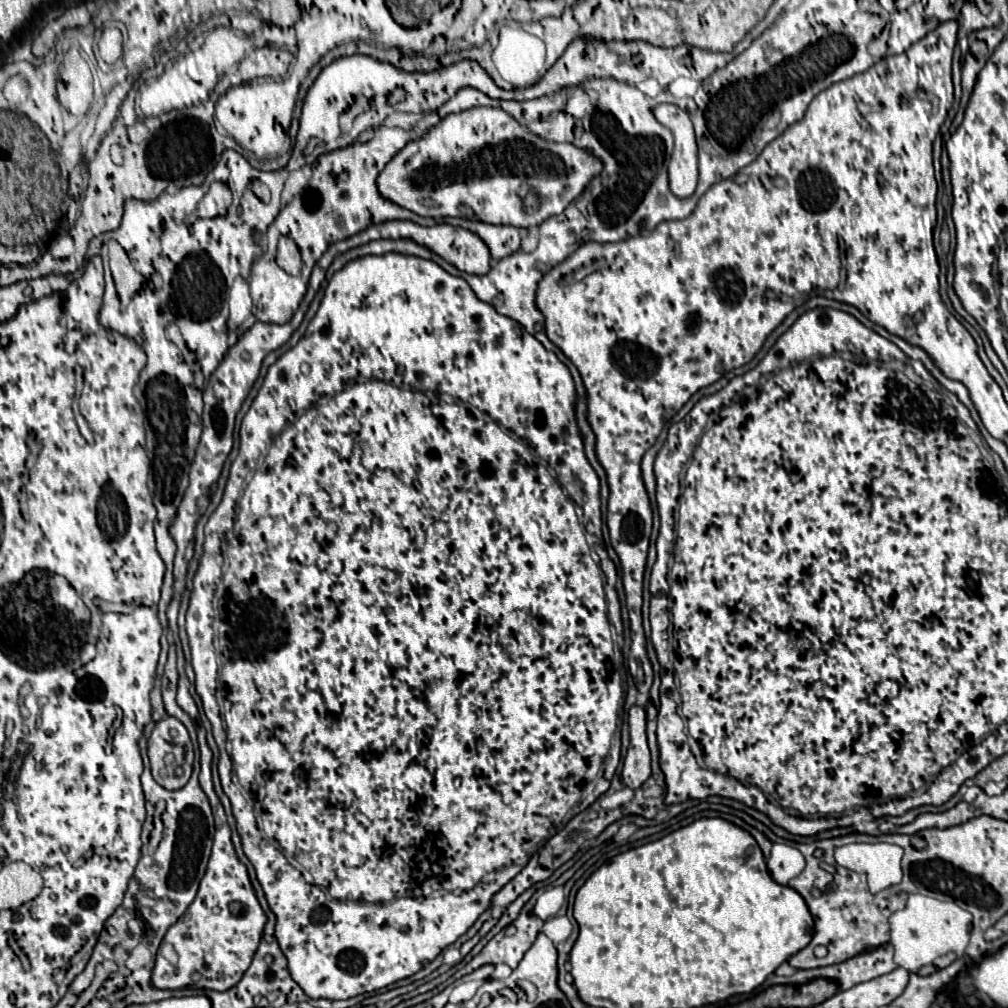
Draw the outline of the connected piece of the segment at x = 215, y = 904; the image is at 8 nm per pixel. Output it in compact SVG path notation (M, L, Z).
M221 824L215 830L213 852L207 864L207 872L199 884L199 892L193 904L189 906L189 910L191 910L189 932L195 932L195 946L187 946L187 954L179 954L177 966L171 966L161 954L157 954L157 962L151 978L153 984L161 990L187 988L193 986L191 972L201 972L201 980L199 980L201 988L219 990L219 992L233 988L253 960L267 918L249 882L247 868L239 862L235 854L235 848L231 844L229 824Z

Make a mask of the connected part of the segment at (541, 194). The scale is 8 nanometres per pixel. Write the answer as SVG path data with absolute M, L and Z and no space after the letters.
M479 106L449 114L423 138L411 140L385 164L385 170L381 170L377 176L377 190L385 200L419 216L459 216L467 220L483 220L489 224L513 224L519 228L531 228L539 226L549 216L561 214L585 190L585 186L597 174L601 174L601 170L603 162L591 152L581 150L569 142L547 142L523 128L505 110Z

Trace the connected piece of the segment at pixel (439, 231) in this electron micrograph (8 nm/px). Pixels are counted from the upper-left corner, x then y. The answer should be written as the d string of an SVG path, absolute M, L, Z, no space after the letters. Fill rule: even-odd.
M403 220L383 222L377 228L379 228L381 238L393 238L393 240L407 238L407 240L413 240L413 242L429 248L431 252L435 252L437 256L441 256L443 260L447 260L449 264L453 264L455 268L459 268L463 272L469 272L469 274L487 274L489 272L489 262L491 262L489 248L485 246L485 242L477 234L473 234L465 228L457 228L457 226L449 226L449 224L437 224L437 226L425 228L425 226L419 226L415 222L403 222Z

